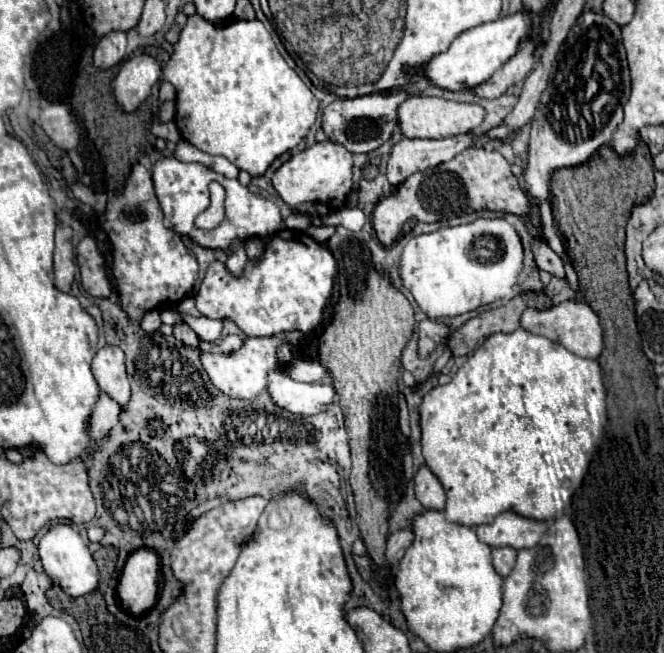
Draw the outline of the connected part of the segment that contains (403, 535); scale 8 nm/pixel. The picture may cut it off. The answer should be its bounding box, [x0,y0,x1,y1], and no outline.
[386,526,414,568]

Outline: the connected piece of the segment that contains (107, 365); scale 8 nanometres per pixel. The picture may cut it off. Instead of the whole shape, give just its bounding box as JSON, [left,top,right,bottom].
[92,346,130,408]

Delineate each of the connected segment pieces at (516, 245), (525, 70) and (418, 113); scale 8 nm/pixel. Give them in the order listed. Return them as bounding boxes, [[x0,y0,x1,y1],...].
[[398,218,522,320],[464,42,536,98],[398,96,486,138]]

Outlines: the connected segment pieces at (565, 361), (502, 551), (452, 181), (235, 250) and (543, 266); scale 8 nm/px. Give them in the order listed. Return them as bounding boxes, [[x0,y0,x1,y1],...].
[[418,328,608,526],[492,546,516,576],[374,148,528,246],[226,242,248,276],[532,238,564,278]]

